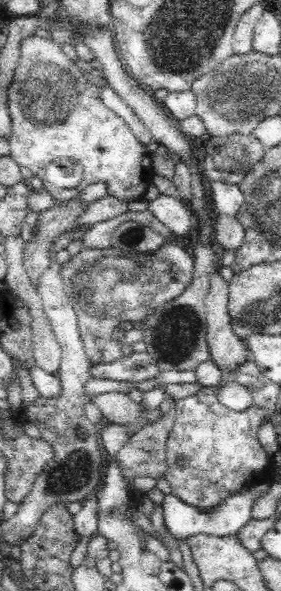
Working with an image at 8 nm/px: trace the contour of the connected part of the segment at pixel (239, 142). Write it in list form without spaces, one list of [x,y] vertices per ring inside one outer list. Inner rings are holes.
[[[226,134],[223,137],[207,137],[206,158],[204,162],[204,174],[207,180],[220,181],[230,184],[240,184],[241,180],[252,170],[265,154],[260,141],[250,134]]]

